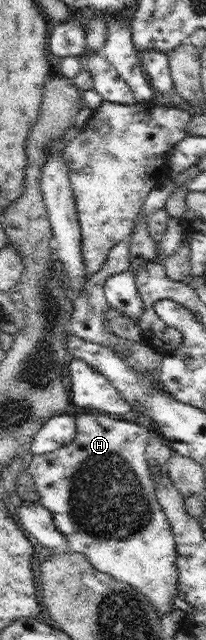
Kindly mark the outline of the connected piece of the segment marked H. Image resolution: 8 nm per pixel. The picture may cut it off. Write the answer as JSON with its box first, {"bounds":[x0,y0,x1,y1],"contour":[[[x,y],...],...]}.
{"bounds":[27,413,179,618],"contour":[[[82,413],[75,417],[76,434],[66,446],[60,447],[58,450],[34,455],[27,468],[27,473],[35,482],[35,489],[40,495],[40,502],[52,513],[56,528],[67,538],[68,550],[74,553],[82,553],[85,557],[102,572],[111,574],[116,580],[125,582],[142,592],[142,595],[152,603],[156,613],[160,618],[169,614],[173,610],[172,599],[177,596],[176,585],[179,583],[179,572],[177,565],[177,550],[175,538],[171,531],[170,523],[164,514],[155,491],[155,480],[151,474],[150,464],[146,456],[150,429],[146,423],[135,417],[116,417],[106,413]]]}

